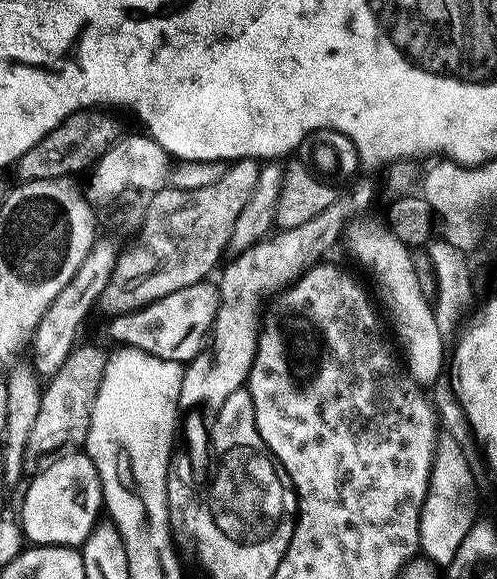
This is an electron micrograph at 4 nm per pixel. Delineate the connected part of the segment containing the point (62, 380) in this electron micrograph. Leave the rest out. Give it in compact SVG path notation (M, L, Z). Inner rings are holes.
M79 344L64 359L64 365L54 377L49 378L45 389L41 392L39 415L36 417L35 427L32 428L29 439L28 463L31 468L45 467L54 460L55 456L71 447L85 446L86 436L90 430L90 412L94 406L94 400L98 394L98 388L102 382L102 373L106 370L107 350L97 349L94 345Z

